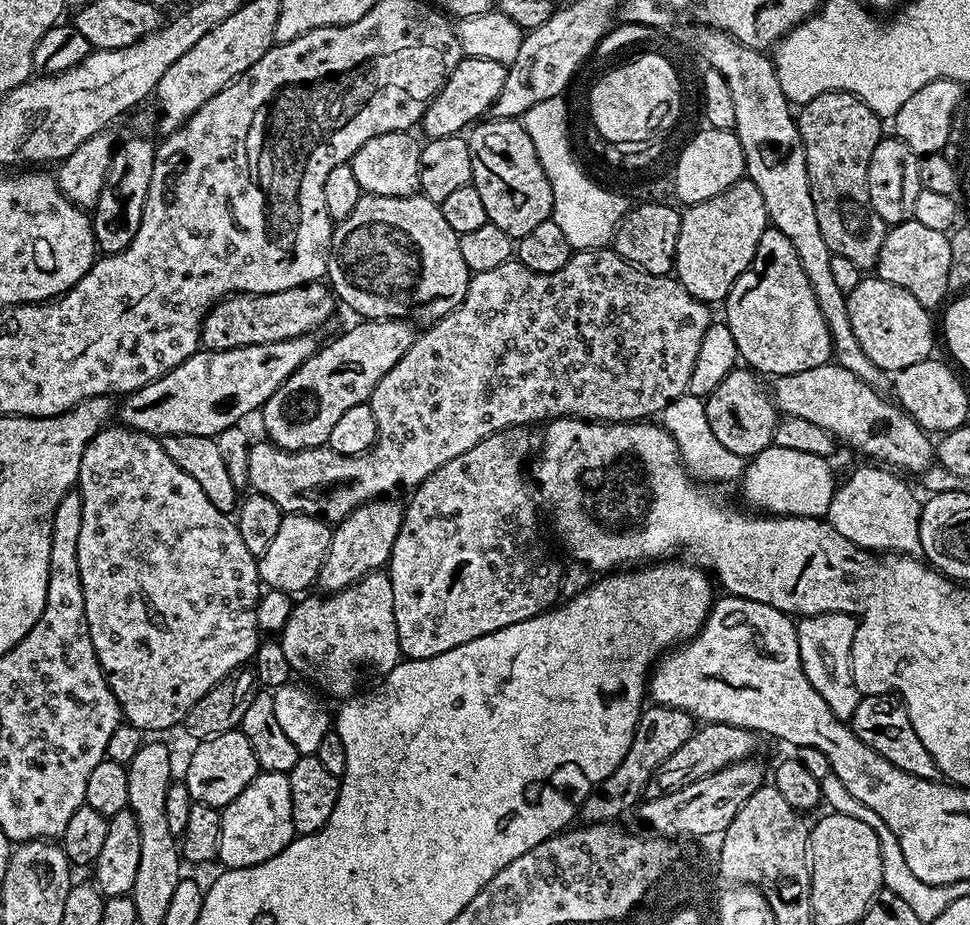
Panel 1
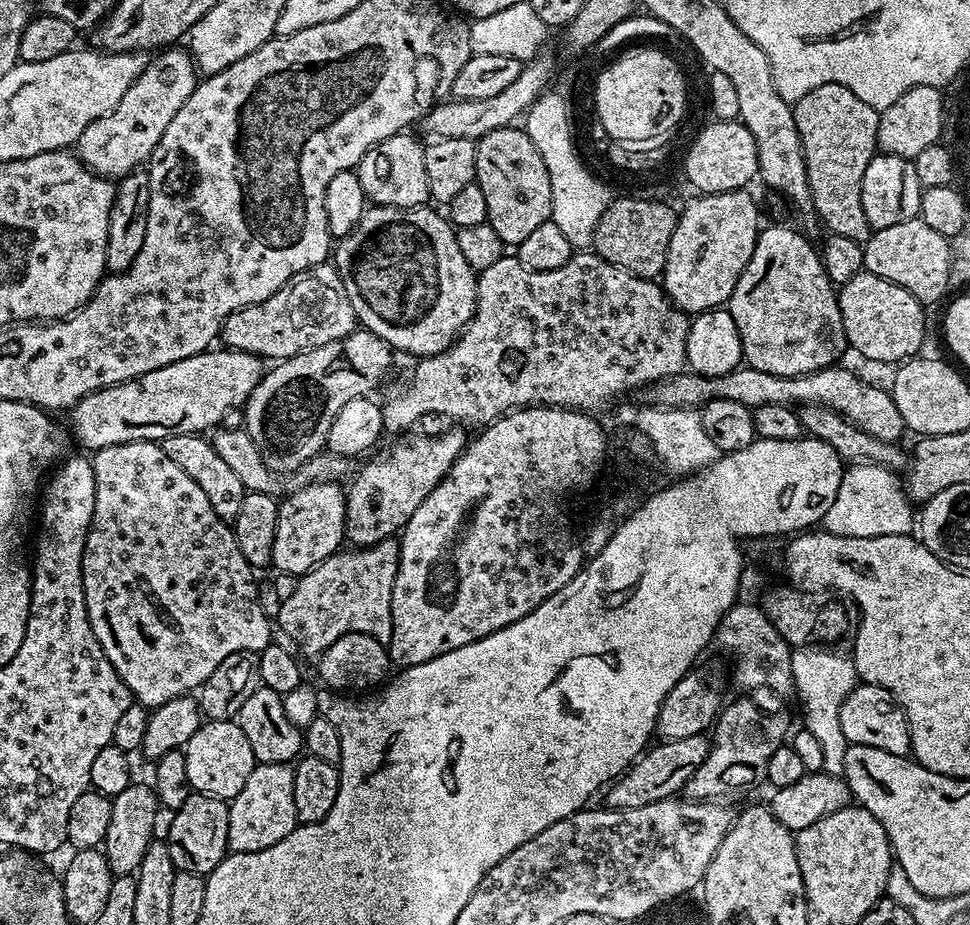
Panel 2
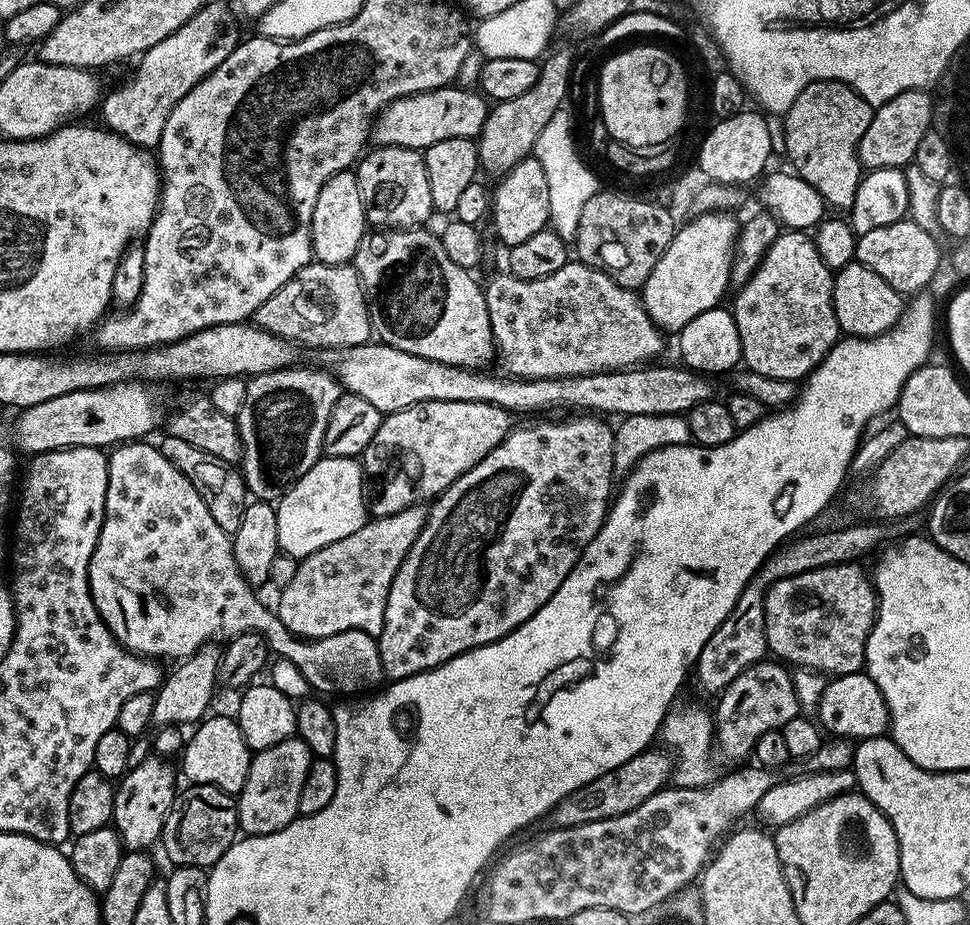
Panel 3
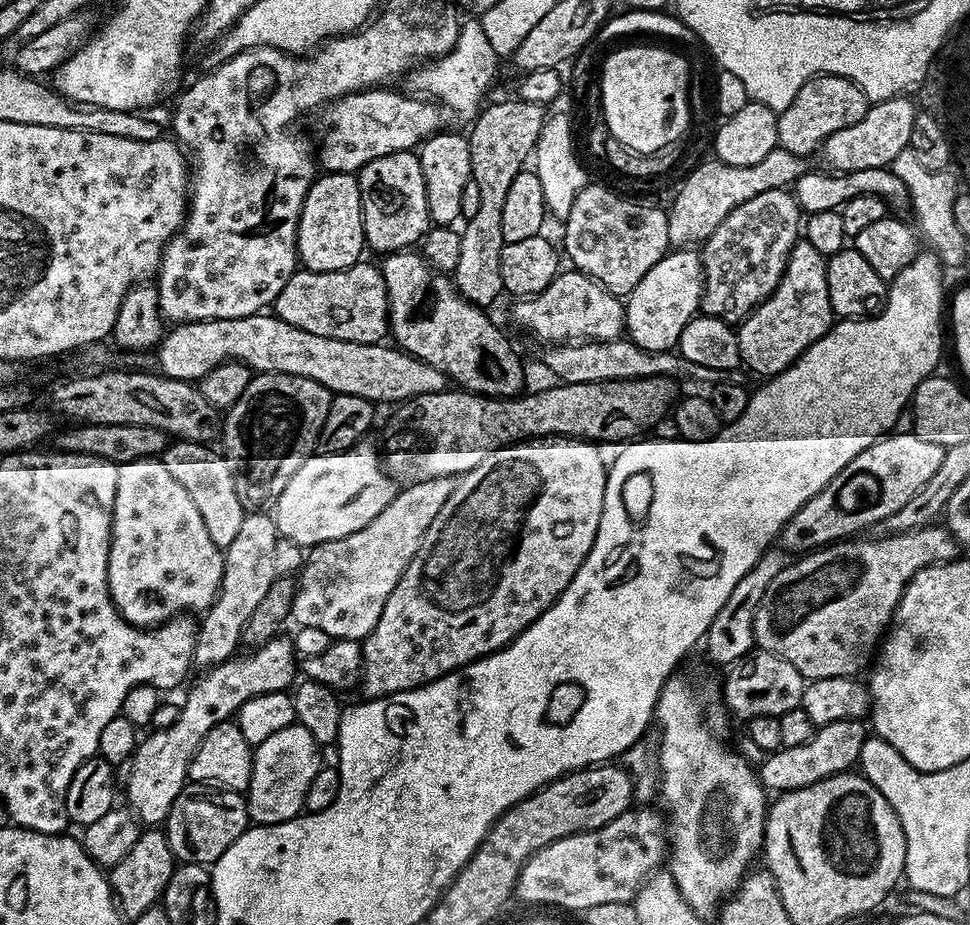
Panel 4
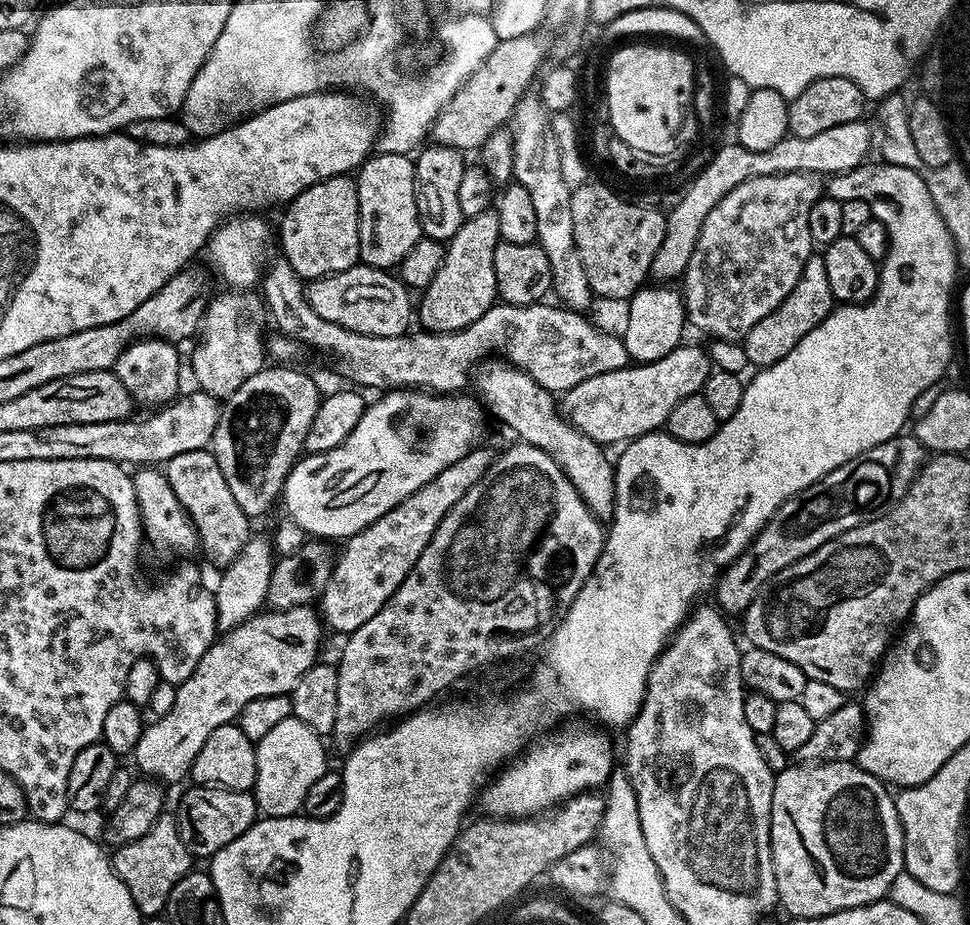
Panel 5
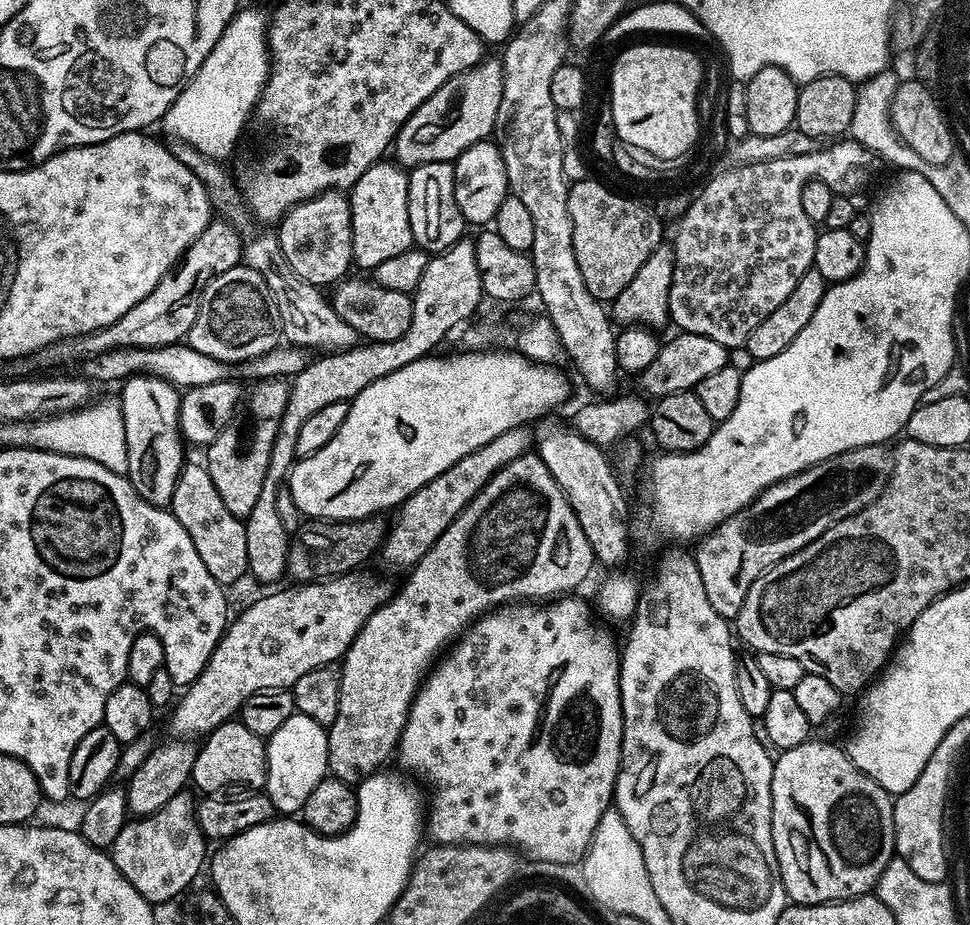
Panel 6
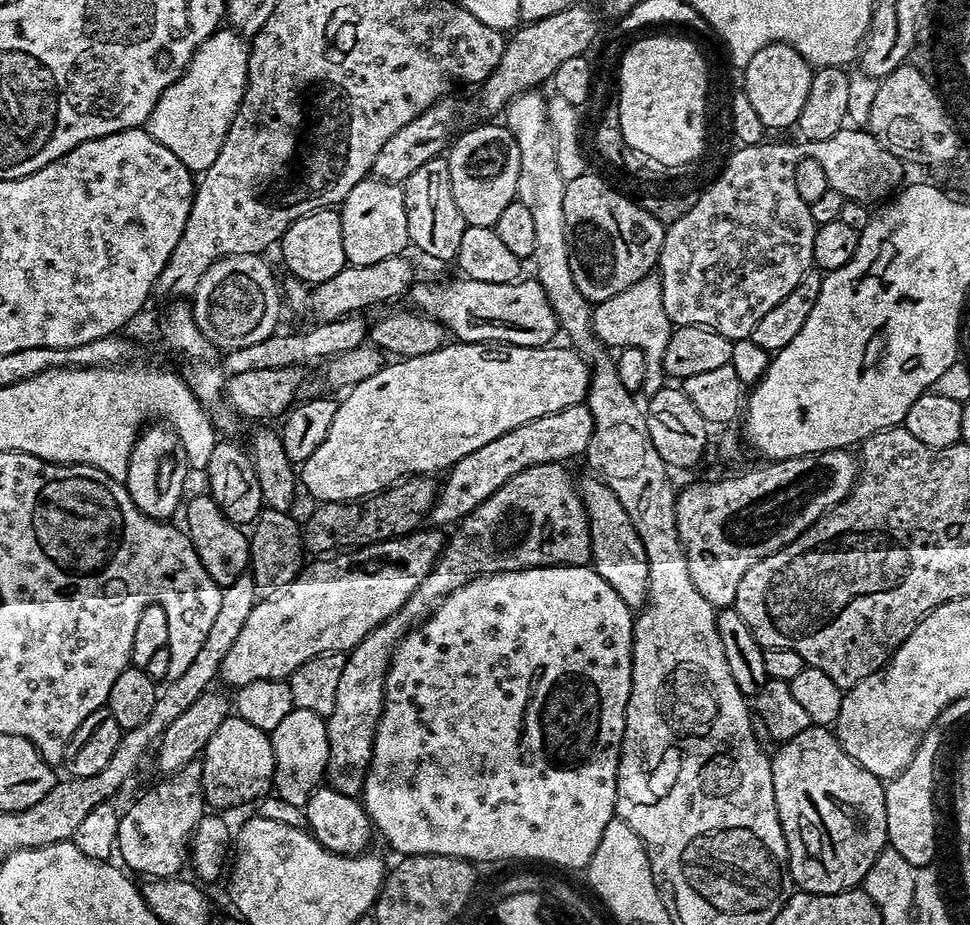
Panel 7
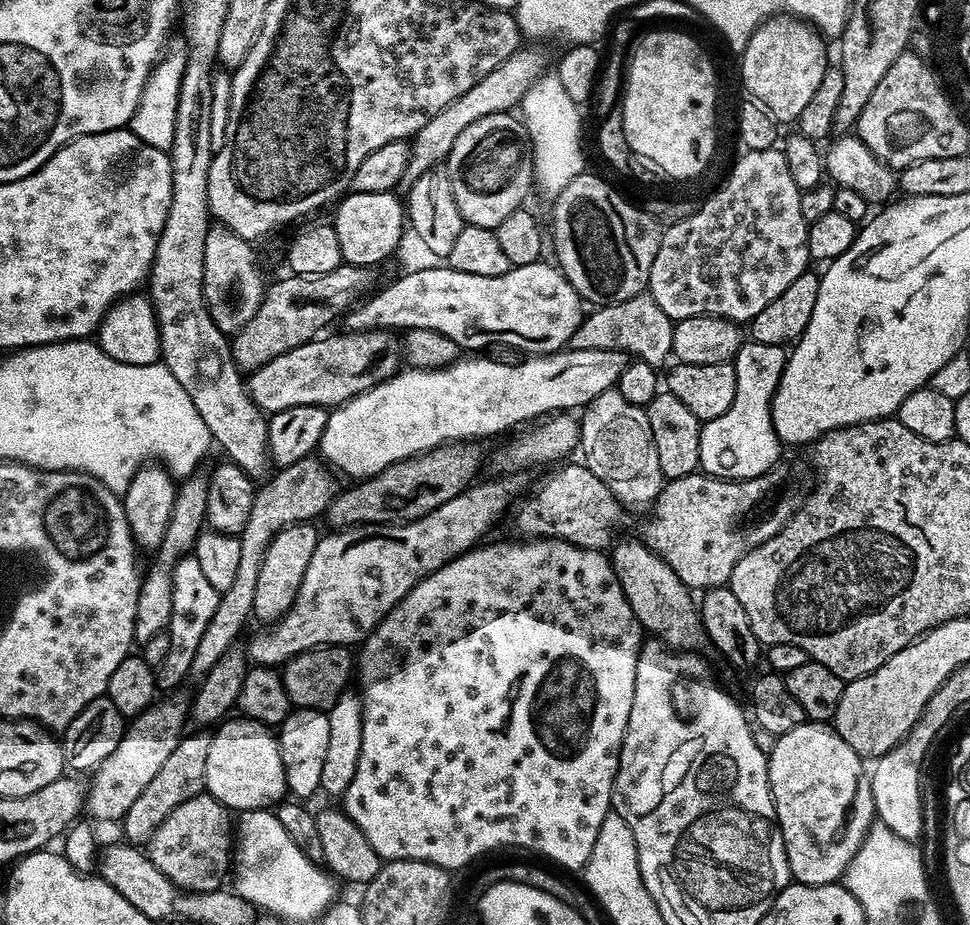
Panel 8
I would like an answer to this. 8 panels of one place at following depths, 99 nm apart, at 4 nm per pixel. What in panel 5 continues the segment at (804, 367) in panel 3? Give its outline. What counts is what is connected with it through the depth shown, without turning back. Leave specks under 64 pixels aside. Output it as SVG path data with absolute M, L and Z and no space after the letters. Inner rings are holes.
M814 254L802 270L798 286L790 290L782 306L766 314L766 318L762 318L762 322L758 322L758 326L754 326L754 330L750 330L750 334L744 336L742 345L749 365L757 369L768 368L774 362L786 358L786 354L790 354L790 350L794 350L794 346L798 346L798 342L802 342L802 338L806 338L806 334L810 334L810 330L818 326L818 322L827 318L833 307L830 281L826 278L826 262L823 255Z

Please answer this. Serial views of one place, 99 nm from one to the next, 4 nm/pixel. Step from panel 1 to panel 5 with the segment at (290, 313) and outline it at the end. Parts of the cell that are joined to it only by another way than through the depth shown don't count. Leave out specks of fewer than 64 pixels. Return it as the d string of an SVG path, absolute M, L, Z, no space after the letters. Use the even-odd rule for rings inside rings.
M358 262L350 270L342 270L333 276L322 276L318 280L311 281L311 283L307 285L306 289L309 305L314 308L315 314L318 314L319 317L324 318L326 322L337 323L338 326L345 327L346 330L357 331L358 334L376 336L402 335L409 331L410 326L408 326L408 323L410 323L411 320L414 320L414 300L411 300L411 298L408 297L411 296L409 289L405 288L404 284L395 275L393 275L391 271L385 270L383 268L372 268L368 264Z

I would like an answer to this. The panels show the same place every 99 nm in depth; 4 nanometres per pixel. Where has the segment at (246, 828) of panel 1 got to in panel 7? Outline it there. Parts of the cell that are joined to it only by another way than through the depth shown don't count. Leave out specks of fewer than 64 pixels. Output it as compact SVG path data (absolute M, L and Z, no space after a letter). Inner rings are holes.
M293 707L292 712L286 714L286 718L282 718L282 722L278 722L278 726L270 735L272 749L274 750L274 762L276 763L275 795L286 798L286 802L290 802L293 806L303 808L312 791L321 787L328 771L328 725L325 717L314 714L310 710Z

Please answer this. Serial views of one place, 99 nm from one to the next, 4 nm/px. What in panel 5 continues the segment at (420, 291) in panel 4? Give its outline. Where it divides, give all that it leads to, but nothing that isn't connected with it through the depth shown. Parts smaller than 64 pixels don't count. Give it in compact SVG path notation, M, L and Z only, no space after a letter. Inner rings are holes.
M487 358L476 364L474 368L474 386L475 382L476 389L474 389L474 392L482 401L483 407L491 415L493 412L516 435L516 438L548 454L562 470L562 474L572 483L574 490L580 495L584 505L592 511L593 516L598 521L611 521L612 506L616 502L616 474L613 461L611 459L608 461L608 456L604 453L607 451L601 444L586 438L586 434L579 432L573 424L568 423L560 415L557 397L539 385L530 374L516 368L515 365L504 358Z

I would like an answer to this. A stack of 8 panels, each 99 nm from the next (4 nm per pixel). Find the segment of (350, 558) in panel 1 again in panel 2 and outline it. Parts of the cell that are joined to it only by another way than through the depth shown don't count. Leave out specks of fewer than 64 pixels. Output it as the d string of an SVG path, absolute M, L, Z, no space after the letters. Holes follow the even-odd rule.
M452 426L449 432L441 436L412 436L409 435L405 444L392 448L381 454L377 460L372 460L356 477L351 477L352 485L347 485L344 497L344 534L353 545L367 546L377 544L383 540L391 540L403 529L407 520L412 517L414 510L422 506L426 494L438 486L438 482L448 475L452 464L464 454L466 439L465 429Z

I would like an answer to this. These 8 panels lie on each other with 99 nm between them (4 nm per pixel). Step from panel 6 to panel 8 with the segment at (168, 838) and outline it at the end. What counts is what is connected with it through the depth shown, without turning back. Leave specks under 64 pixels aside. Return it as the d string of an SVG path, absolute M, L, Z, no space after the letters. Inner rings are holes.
M200 730L197 736L185 734L180 737L178 746L174 746L174 754L166 758L162 765L162 770L154 774L154 779L150 781L150 786L138 794L138 799L134 801L134 806L124 815L122 827L129 841L133 845L143 845L162 826L162 822L178 806L184 802L201 795L205 791L204 779L206 778L206 757L210 751L211 735L207 731Z

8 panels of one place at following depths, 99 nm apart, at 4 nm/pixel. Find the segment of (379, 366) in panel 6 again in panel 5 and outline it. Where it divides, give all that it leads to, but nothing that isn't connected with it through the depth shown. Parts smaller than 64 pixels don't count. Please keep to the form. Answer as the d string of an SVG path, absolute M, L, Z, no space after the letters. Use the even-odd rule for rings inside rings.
M489 210L469 216L464 225L447 241L442 266L438 266L438 274L434 274L434 282L423 289L421 300L418 300L418 320L423 327L432 333L456 332L477 322L486 310L490 310L497 303L496 279L494 278L494 250L501 243L500 231L498 230L498 214L495 210Z

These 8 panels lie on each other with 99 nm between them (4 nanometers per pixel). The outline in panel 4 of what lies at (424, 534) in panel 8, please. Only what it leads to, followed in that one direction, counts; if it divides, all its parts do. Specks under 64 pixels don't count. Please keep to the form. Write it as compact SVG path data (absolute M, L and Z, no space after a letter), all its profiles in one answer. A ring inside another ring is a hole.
M283 634L273 636L270 642L253 647L249 656L228 659L216 667L207 669L201 680L188 692L179 705L180 713L173 725L166 729L149 731L149 736L139 741L132 753L133 766L126 787L127 807L144 826L160 826L167 821L168 811L174 806L174 798L189 783L188 763L198 750L202 738L224 720L236 713L250 698L258 694L270 694L291 689L292 675L298 672L298 664L292 661L292 644Z

